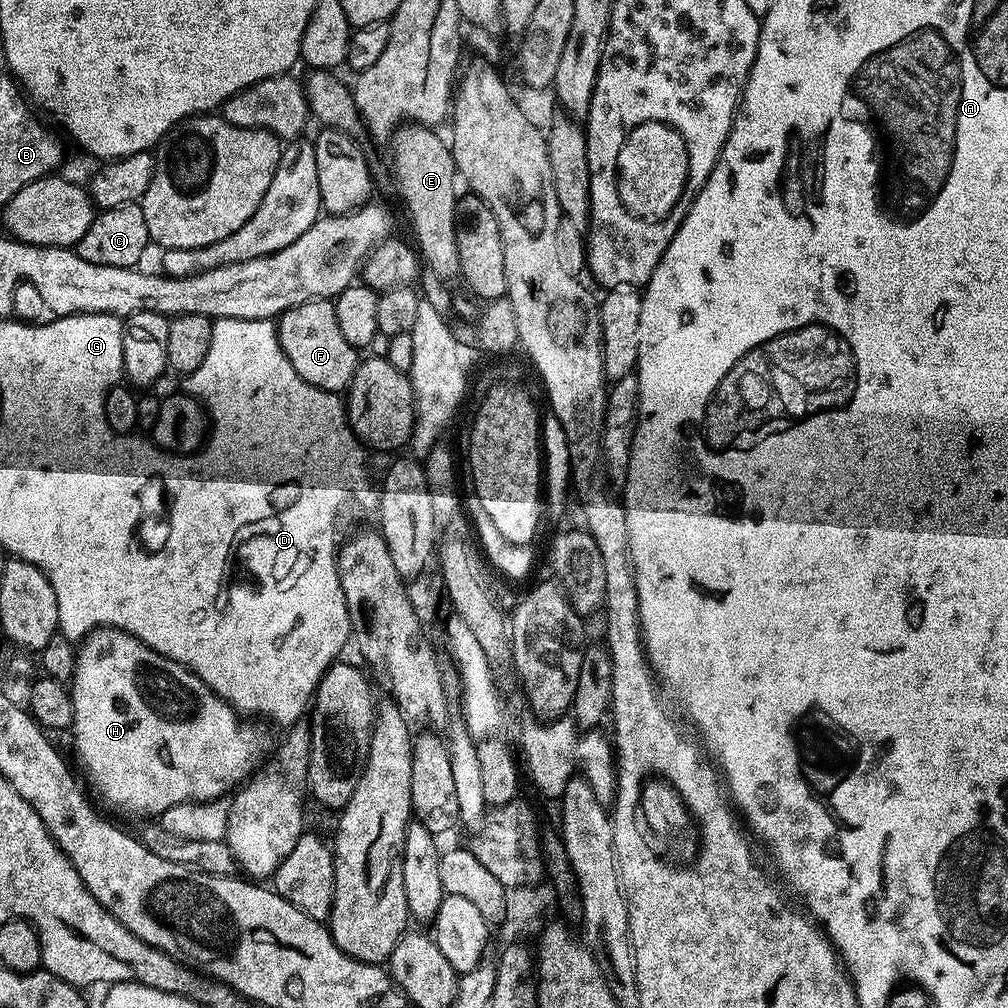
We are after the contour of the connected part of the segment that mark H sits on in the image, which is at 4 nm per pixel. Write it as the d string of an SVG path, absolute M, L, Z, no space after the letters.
M103 626L95 628L79 645L76 653L76 669L73 670L70 681L70 691L74 702L74 718L70 729L72 744L76 747L76 756L80 759L81 766L88 771L93 786L100 788L100 796L106 803L113 804L116 808L125 808L128 812L145 812L148 818L159 817L161 812L179 804L216 802L224 798L224 795L227 797L233 790L239 789L253 775L254 770L261 767L260 759L268 748L267 734L256 724L240 725L241 717L236 709L231 708L221 696L214 695L189 668L184 668L178 662L158 654L133 633L123 632L117 628Z

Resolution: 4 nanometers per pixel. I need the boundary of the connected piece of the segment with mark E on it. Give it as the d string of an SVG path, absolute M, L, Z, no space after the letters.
M408 124L397 129L390 147L400 194L416 238L417 251L431 275L443 282L460 276L461 259L454 231L454 210L458 199L458 173L451 147L427 125Z

